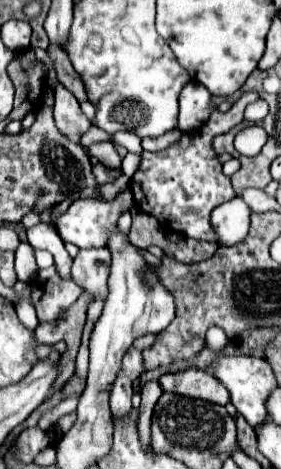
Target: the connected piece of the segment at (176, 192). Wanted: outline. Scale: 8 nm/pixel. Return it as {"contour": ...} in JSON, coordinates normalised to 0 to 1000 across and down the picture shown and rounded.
{"contour":[[[861,207],[819,228],[811,241],[765,232],[712,275],[648,284],[633,305],[577,322],[505,322],[505,343],[463,394],[484,441],[505,454],[555,463],[569,484],[591,493],[619,493],[648,505],[683,505],[705,514],[769,518],[769,501],[747,480],[747,454],[769,437],[840,420],[840,412],[819,394],[819,382],[790,369],[790,352],[769,343],[754,296],[840,271],[861,258],[875,224],[897,215],[911,215],[911,207]]]}

